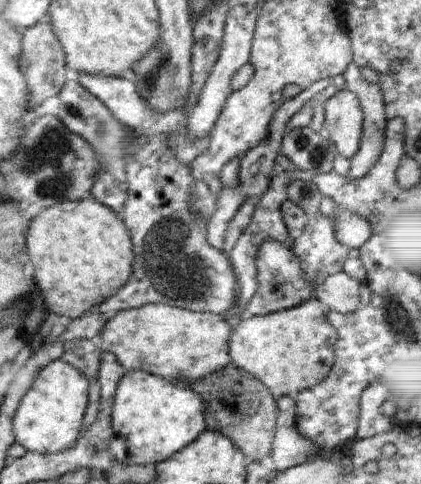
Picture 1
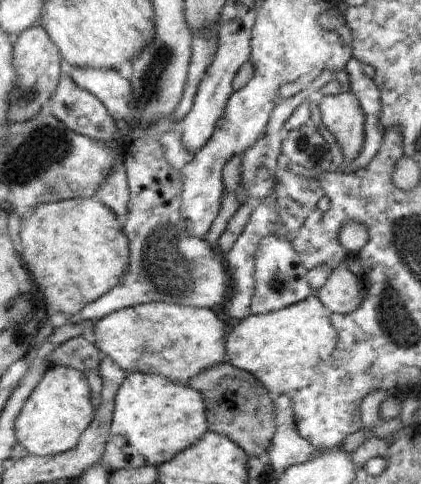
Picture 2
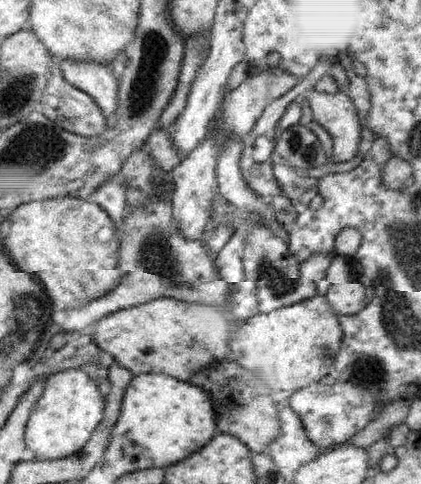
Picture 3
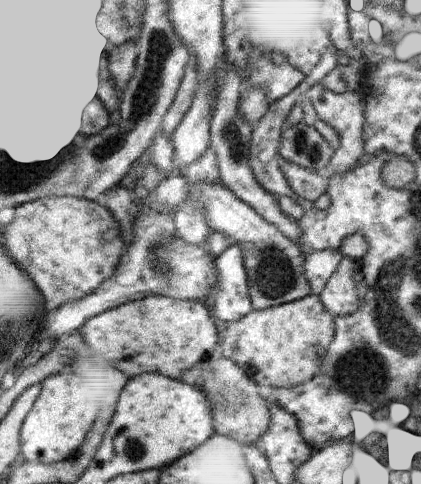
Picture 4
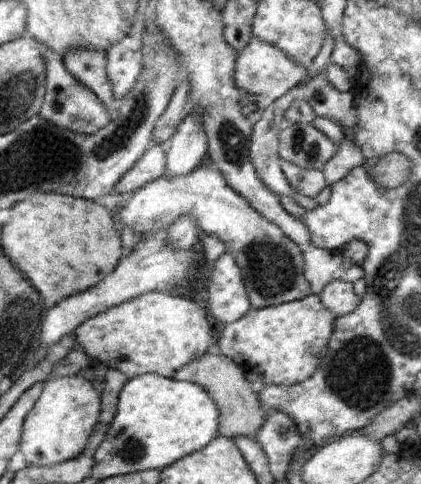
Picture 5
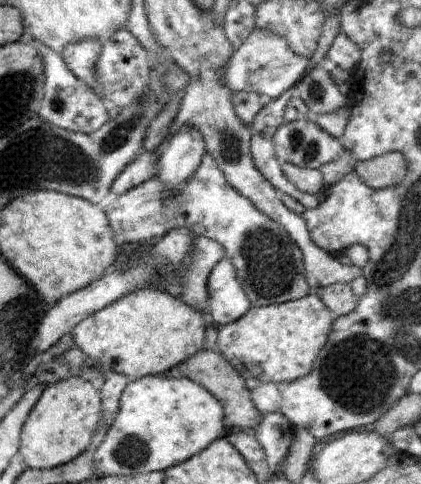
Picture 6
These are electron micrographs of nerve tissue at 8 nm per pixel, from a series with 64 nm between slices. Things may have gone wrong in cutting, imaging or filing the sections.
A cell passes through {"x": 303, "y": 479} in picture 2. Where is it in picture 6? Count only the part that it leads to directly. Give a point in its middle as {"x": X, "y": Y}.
{"x": 359, "y": 456}

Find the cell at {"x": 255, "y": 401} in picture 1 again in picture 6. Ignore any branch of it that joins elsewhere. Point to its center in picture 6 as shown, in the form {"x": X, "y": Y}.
{"x": 210, "y": 369}

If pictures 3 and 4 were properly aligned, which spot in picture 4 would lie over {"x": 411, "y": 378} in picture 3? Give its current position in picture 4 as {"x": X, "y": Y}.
{"x": 405, "y": 378}

